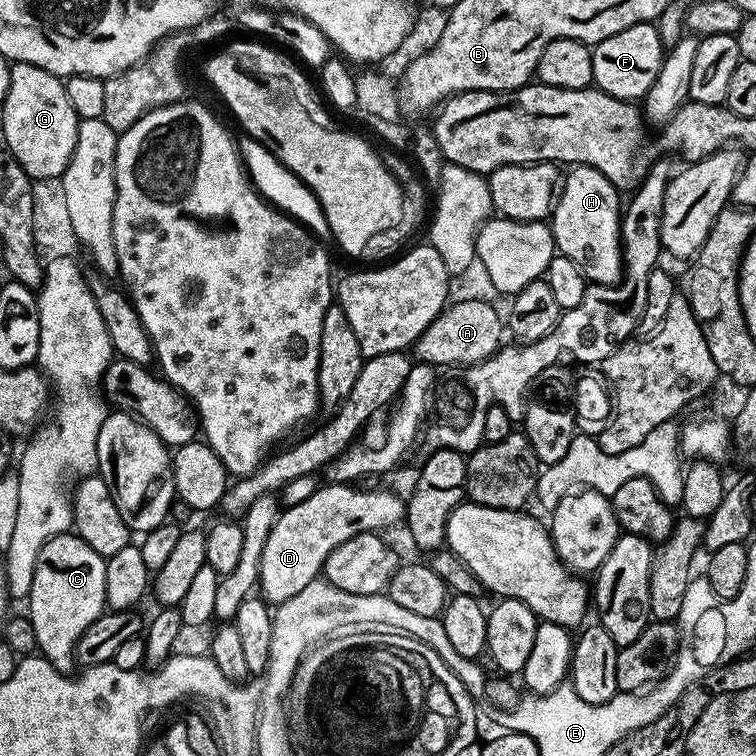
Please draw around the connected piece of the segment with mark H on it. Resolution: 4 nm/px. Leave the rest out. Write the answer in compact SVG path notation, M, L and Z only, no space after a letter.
M577 164L575 167L571 169L572 172L568 177L566 175L562 180L562 191L555 197L555 201L551 208L550 215L550 227L552 229L552 237L554 238L554 242L556 243L556 251L561 256L565 256L566 258L570 258L572 261L580 267L581 274L584 275L585 281L594 283L594 284L618 284L620 283L620 277L624 270L624 254L622 251L622 245L620 243L620 217L622 215L622 200L620 204L620 200L618 197L618 189L613 186L598 170L594 170L588 164Z

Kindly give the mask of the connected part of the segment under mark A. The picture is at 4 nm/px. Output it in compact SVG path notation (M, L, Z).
M460 300L449 303L444 311L440 312L434 318L434 322L430 322L430 326L426 326L426 330L419 336L414 345L415 359L422 363L428 363L435 366L441 364L460 364L459 366L471 366L474 364L481 364L483 360L489 360L495 352L500 351L505 332L506 324L496 313L496 308L492 304L487 304L484 300Z

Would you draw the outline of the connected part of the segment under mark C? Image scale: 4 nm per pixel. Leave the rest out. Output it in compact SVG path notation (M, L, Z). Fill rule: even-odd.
M65 534L50 538L46 546L42 546L42 554L38 554L38 562L34 566L34 582L26 601L27 619L32 622L36 635L36 647L58 671L71 673L74 668L76 643L78 638L106 610L106 560L99 556L81 536Z

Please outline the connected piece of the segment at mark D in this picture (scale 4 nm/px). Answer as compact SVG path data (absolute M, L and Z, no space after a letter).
M325 483L306 502L287 506L277 516L260 559L258 592L269 605L277 606L310 586L324 571L326 558L342 542L363 532L379 533L405 519L406 504L384 488L356 488L352 484Z

